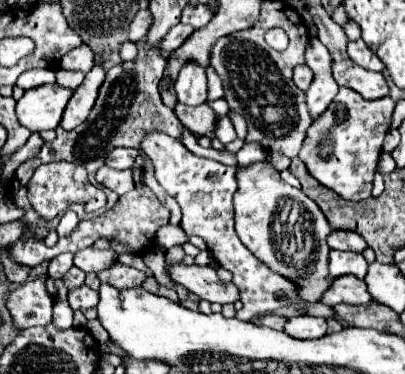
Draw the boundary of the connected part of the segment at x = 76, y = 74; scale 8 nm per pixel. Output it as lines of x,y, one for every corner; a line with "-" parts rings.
57,71
57,83
75,91
83,83
83,73
81,71

